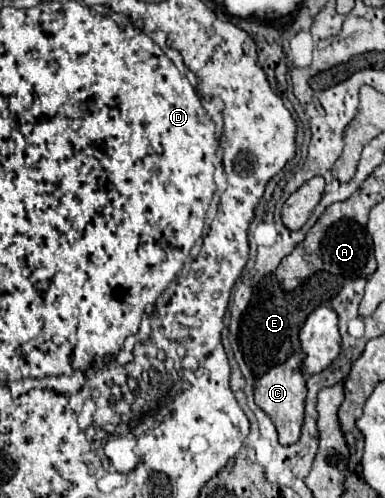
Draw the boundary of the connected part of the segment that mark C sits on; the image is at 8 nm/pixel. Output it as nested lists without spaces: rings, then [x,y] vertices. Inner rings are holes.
[[[304,352],[292,354],[284,364],[278,364],[272,370],[268,370],[256,382],[254,388],[256,404],[272,418],[280,436],[280,444],[294,444],[300,438],[300,428],[304,422],[304,402],[306,402],[306,380],[300,370],[302,360],[304,360]]]

